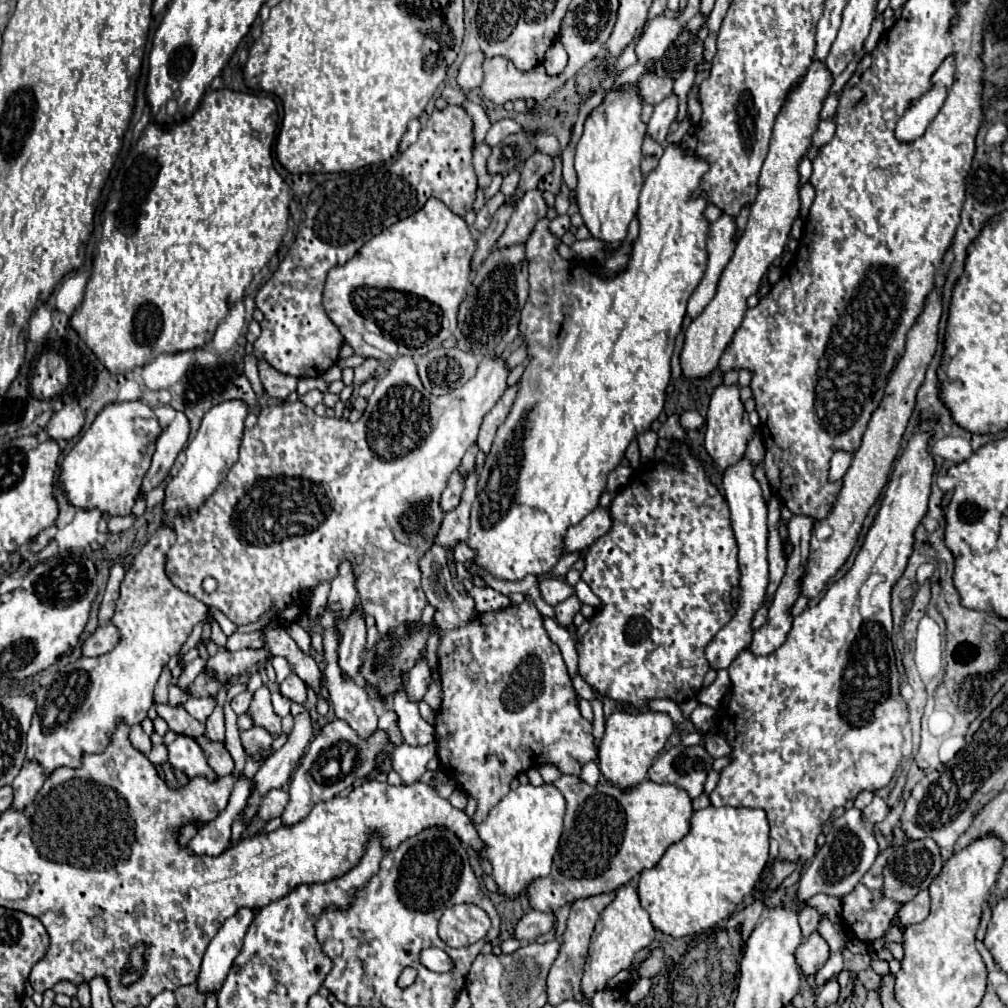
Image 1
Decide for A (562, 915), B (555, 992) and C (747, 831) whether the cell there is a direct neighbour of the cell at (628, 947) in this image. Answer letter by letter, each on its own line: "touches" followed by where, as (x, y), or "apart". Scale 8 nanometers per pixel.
A: apart
B: touches (589, 943)
C: touches (643, 908)

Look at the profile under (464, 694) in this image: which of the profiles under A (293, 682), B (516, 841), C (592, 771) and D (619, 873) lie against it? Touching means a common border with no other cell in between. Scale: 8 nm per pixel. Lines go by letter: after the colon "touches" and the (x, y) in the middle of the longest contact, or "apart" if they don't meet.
A: apart
B: touches (493, 806)
C: touches (585, 764)
D: touches (571, 774)

